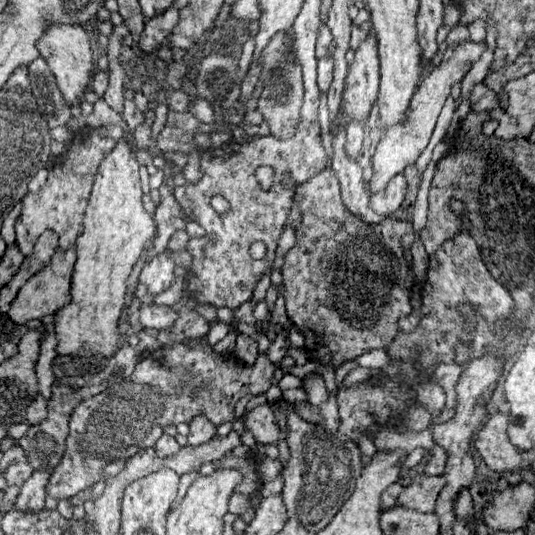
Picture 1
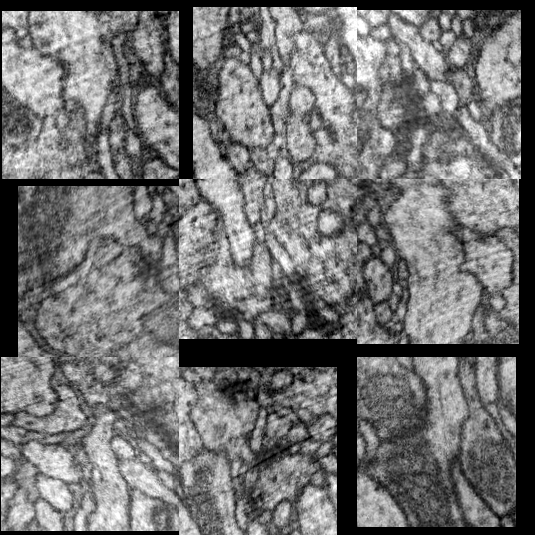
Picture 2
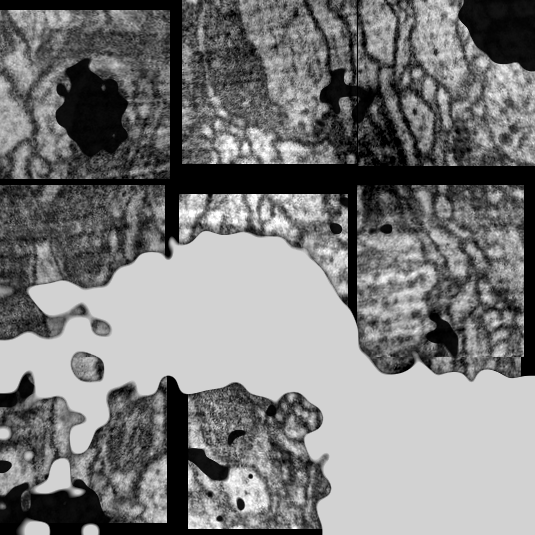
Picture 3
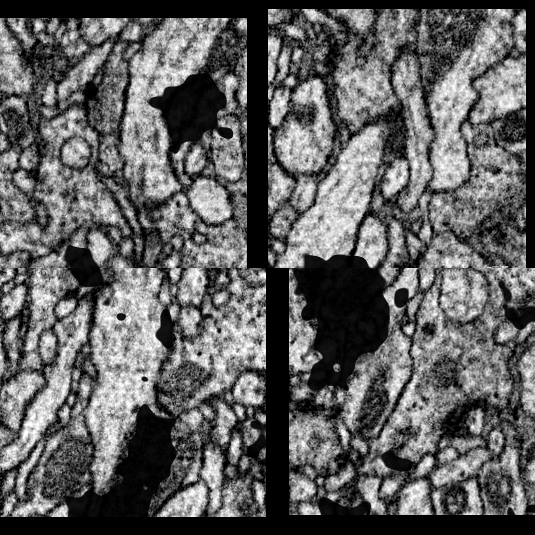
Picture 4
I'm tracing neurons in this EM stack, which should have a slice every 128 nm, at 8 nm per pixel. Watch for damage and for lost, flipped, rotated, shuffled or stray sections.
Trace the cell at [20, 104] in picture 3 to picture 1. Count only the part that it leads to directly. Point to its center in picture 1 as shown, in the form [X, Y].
[534, 98]

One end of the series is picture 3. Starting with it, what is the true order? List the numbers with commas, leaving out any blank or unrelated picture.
3, 4, 2, 1

